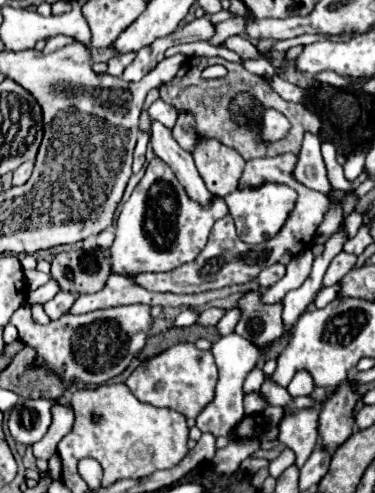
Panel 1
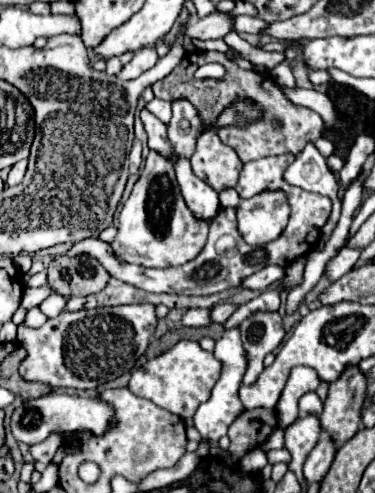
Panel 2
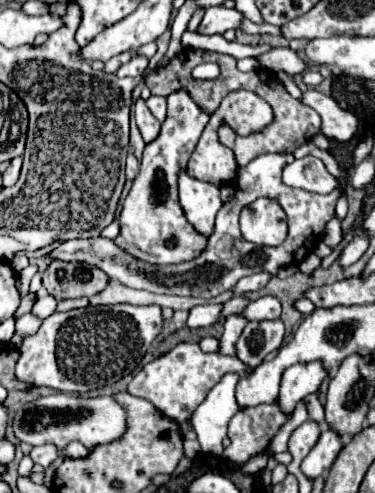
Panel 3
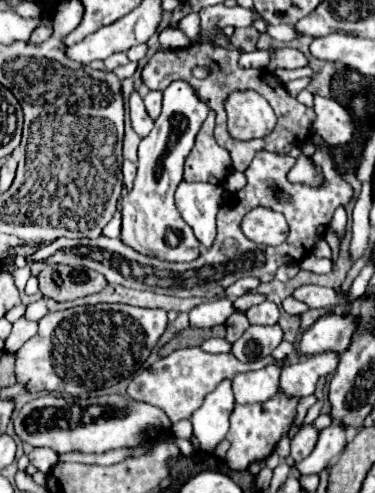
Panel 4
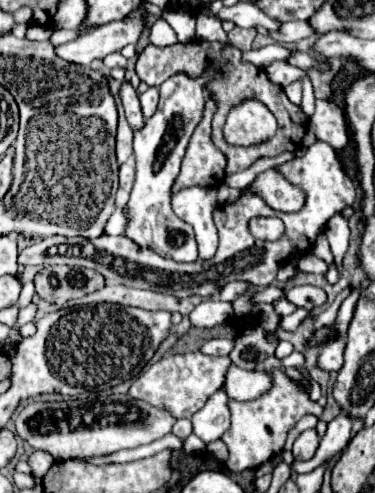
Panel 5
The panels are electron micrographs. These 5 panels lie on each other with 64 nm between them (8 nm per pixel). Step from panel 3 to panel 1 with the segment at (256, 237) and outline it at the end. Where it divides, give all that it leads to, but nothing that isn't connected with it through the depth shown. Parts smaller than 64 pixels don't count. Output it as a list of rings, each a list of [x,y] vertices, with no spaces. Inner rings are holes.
[[[264,182],[258,188],[244,188],[244,190],[234,190],[230,192],[224,200],[230,208],[230,216],[234,218],[238,238],[246,244],[260,244],[264,240],[270,240],[280,232],[284,226],[288,214],[292,212],[296,204],[298,194],[286,186],[286,184],[274,184],[274,182]]]

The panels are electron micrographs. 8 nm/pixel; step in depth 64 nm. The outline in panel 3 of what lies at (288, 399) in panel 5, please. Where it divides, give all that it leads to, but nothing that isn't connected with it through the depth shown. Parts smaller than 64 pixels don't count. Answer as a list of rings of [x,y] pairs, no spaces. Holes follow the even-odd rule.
[[[260,404],[256,408],[242,408],[228,426],[230,446],[224,450],[224,458],[240,466],[254,454],[260,454],[268,448],[272,436],[288,416],[278,408],[278,404]]]

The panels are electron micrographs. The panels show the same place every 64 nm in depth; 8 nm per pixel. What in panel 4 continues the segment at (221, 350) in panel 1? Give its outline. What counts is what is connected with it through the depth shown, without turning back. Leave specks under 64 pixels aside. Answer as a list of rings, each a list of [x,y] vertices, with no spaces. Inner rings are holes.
[[[232,312],[230,316],[228,316],[228,320],[226,320],[226,340],[232,344],[232,342],[236,342],[240,336],[242,336],[242,332],[246,330],[246,316],[244,314],[240,314],[240,312]],[[222,380],[214,392],[210,392],[204,404],[192,414],[190,422],[194,426],[194,436],[204,452],[214,452],[214,448],[228,434],[228,418],[234,410],[232,382]]]

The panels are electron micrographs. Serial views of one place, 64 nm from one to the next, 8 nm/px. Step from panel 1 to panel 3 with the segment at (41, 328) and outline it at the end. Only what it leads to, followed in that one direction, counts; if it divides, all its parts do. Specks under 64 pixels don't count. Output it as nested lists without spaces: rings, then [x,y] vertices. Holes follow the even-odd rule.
[[[96,306],[48,316],[36,334],[22,340],[16,378],[32,386],[86,394],[132,374],[162,328],[160,306]]]

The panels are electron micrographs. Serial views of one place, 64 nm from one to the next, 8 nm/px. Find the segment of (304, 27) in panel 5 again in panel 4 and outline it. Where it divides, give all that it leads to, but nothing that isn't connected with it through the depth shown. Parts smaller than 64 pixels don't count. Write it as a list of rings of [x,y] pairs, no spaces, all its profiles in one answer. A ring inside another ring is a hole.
[[[290,24],[268,26],[266,32],[268,32],[272,38],[276,38],[276,40],[294,40],[294,38],[296,38],[296,32],[292,32],[292,26],[290,26]]]

